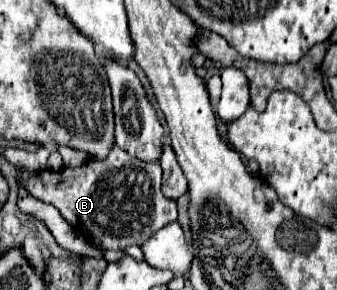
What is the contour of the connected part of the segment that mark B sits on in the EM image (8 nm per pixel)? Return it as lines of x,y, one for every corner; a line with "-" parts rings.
112,147
110,153
106,155
106,159
90,159
86,163
82,163
80,167
64,167
60,171
40,171
40,173
30,173
26,167
18,167
18,175
16,175
16,183
18,187
24,187
30,195
34,195
36,199
54,205
60,215
80,233
84,235
94,235
96,239
102,239
102,243
106,243
106,247
118,251
120,247
128,247
128,245
142,245
146,239
150,239
150,235
154,235
154,231
158,231
160,227
164,227
166,223
176,221
178,213
176,213
176,201
170,201
162,195
160,191
160,179
162,175
152,173
152,165
160,165
160,163
142,163
140,159
134,159
130,155
126,155
126,151
122,151
120,147

